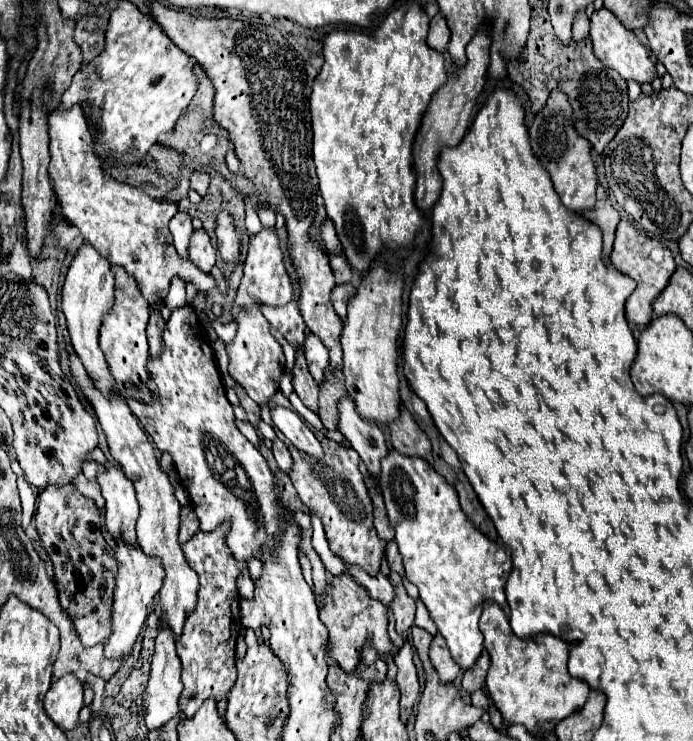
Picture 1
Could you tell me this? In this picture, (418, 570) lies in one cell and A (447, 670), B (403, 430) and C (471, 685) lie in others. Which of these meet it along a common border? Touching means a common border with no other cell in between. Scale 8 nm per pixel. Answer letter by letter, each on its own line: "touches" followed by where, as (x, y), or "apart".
A: touches (449, 650)
B: touches (410, 456)
C: touches (476, 662)

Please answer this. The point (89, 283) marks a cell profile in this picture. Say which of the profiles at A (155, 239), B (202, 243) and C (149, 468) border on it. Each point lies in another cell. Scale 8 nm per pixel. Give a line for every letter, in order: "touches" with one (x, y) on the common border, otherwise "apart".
A: touches (99, 252)
B: apart
C: touches (92, 378)

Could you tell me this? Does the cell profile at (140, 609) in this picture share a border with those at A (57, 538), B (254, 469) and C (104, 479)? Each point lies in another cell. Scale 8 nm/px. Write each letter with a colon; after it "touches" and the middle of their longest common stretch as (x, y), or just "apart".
A: touches (113, 596)
B: apart
C: touches (128, 544)

